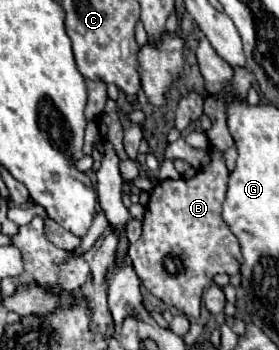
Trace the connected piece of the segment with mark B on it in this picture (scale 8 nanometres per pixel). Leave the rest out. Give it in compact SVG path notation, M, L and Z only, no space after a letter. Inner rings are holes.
M212 151L210 165L198 171L196 177L160 181L150 193L142 235L128 249L128 257L142 285L156 299L194 319L200 315L202 291L214 283L214 275L234 275L242 265L238 239L220 215L226 183L228 169L224 165L224 155L218 151Z

